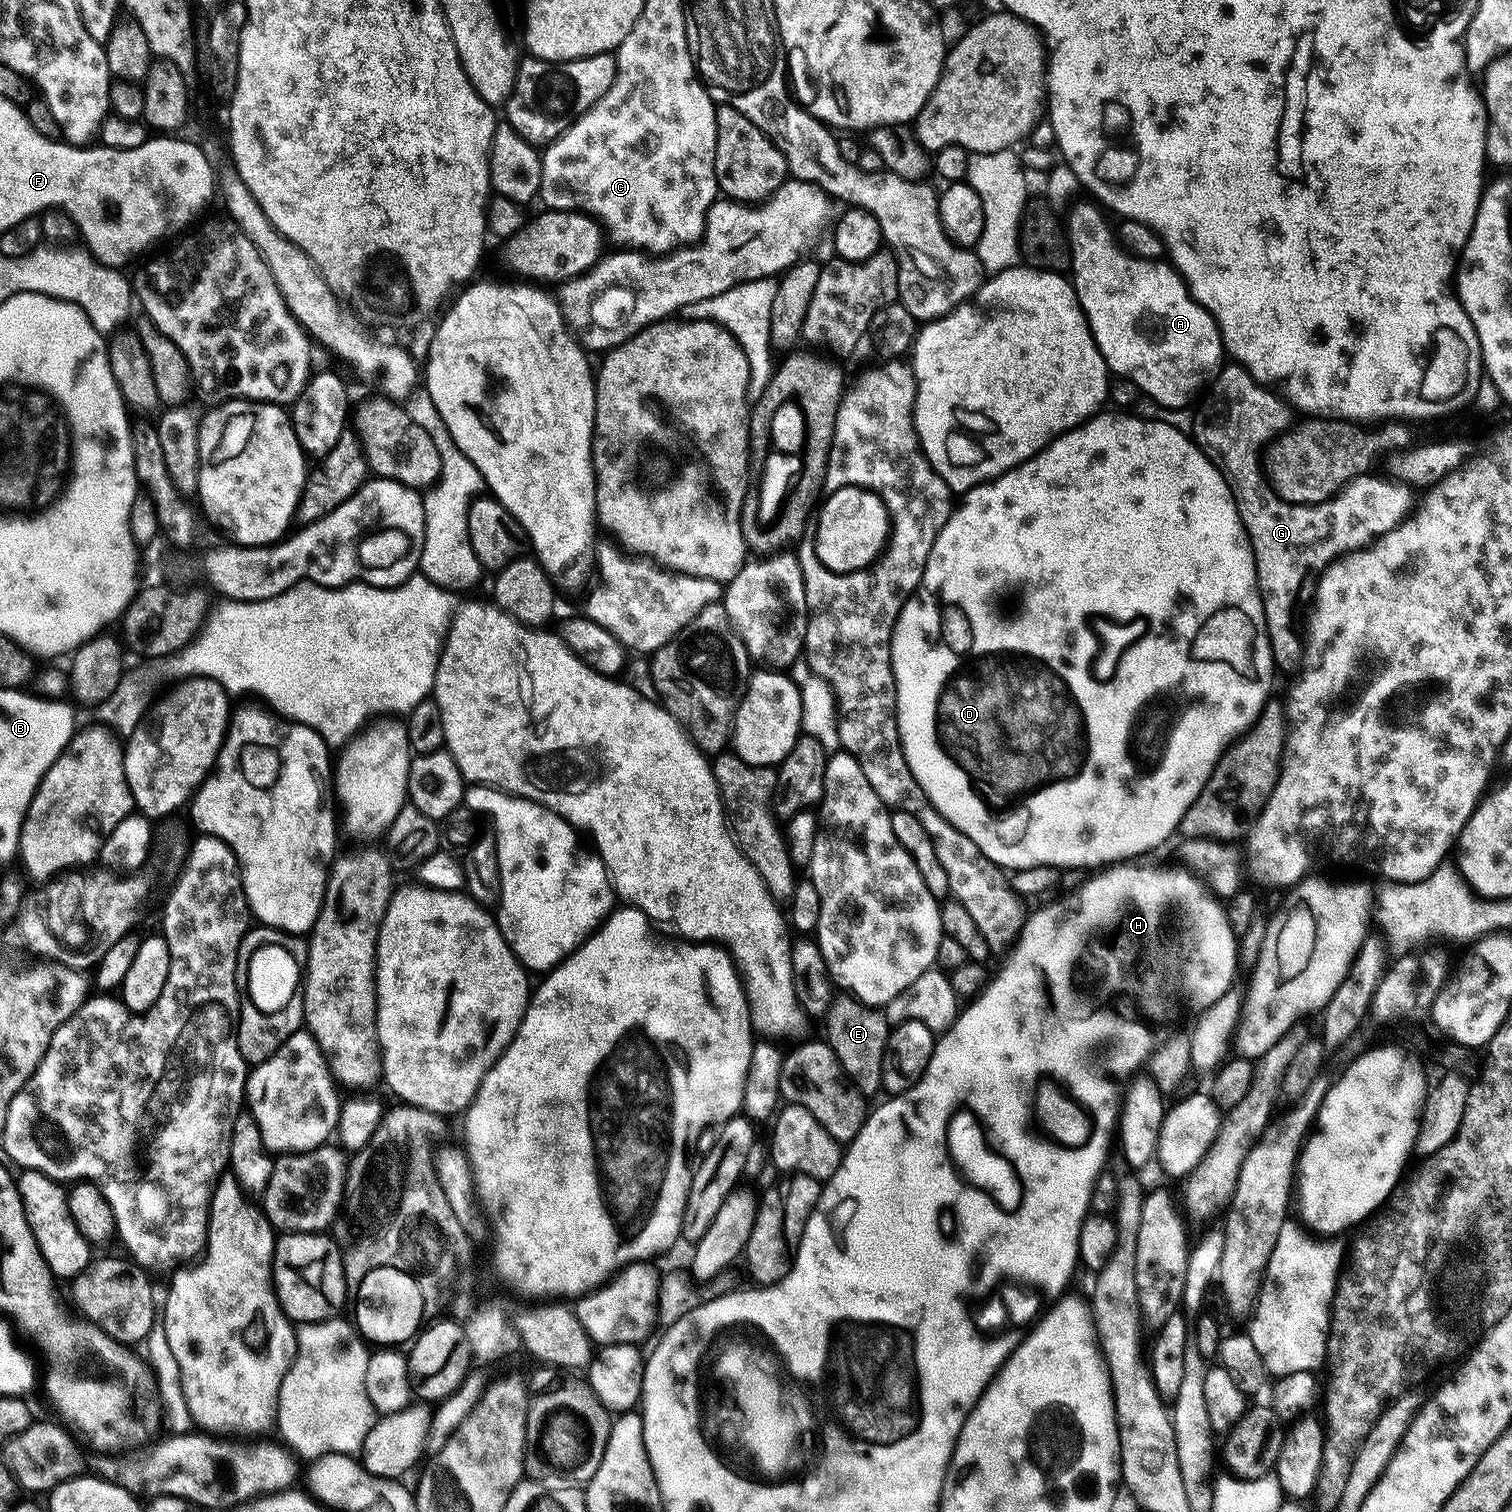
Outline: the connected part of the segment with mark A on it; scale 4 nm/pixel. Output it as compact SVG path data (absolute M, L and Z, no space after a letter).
M1094 208L1083 211L1080 223L1086 227L1082 234L1084 262L1073 261L1070 276L1094 342L1108 363L1109 373L1132 380L1145 397L1162 407L1187 409L1191 400L1216 379L1226 356L1216 319L1189 294L1188 285L1171 263L1145 260L1125 251L1114 239L1113 229L1111 232L1107 222L1099 216L1099 211Z

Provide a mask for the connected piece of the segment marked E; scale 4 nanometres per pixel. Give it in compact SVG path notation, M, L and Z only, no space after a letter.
M836 994L824 1011L822 1023L826 1043L834 1050L844 1075L855 1084L859 1092L864 1093L865 1097L872 1098L875 1092L879 1093L882 1082L882 1058L890 1031L888 1019L883 1011L879 1007L863 1004L851 994Z

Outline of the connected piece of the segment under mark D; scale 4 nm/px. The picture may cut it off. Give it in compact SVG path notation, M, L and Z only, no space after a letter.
M1101 410L1096 415L1079 424L1077 428L1063 432L1057 440L1051 440L1036 456L1030 457L1016 468L1010 469L997 476L995 480L989 480L986 484L979 484L977 488L969 488L963 493L964 500L953 507L948 516L948 521L942 526L942 530L936 536L934 546L928 555L928 561L924 567L924 573L920 579L920 586L915 593L904 601L902 610L896 619L896 625L892 631L892 673L896 683L896 725L900 735L900 745L904 751L906 762L910 766L910 774L922 786L926 798L990 862L1000 865L1004 870L1029 868L1030 866L1042 866L1048 864L1051 868L1067 870L1067 868L1092 868L1097 866L1111 866L1117 862L1128 862L1133 858L1140 858L1143 852L1164 844L1173 835L1177 835L1180 819L1190 810L1194 798L1198 798L1200 791L1206 786L1206 782L1212 776L1216 763L1237 738L1244 735L1252 723L1260 716L1260 711L1270 699L1268 691L1272 688L1272 668L1274 661L1268 631L1266 630L1266 618L1262 610L1260 592L1256 589L1256 563L1250 546L1250 538L1240 521L1240 515L1236 509L1234 498L1230 494L1230 486L1226 486L1226 478L1206 458L1206 454L1192 439L1191 435L1180 433L1172 425L1164 421L1144 420L1142 417L1129 414L1124 410Z

